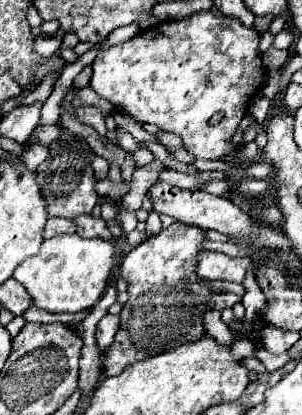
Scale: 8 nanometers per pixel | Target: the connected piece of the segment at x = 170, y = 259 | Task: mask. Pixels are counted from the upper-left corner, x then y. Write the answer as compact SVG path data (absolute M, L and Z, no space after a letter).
M177 221L161 229L161 233L147 237L123 257L119 273L129 283L129 299L119 313L121 323L115 341L105 351L103 363L107 375L119 375L135 361L161 355L205 335L203 315L211 311L209 299L217 295L195 271L205 241L205 229Z

